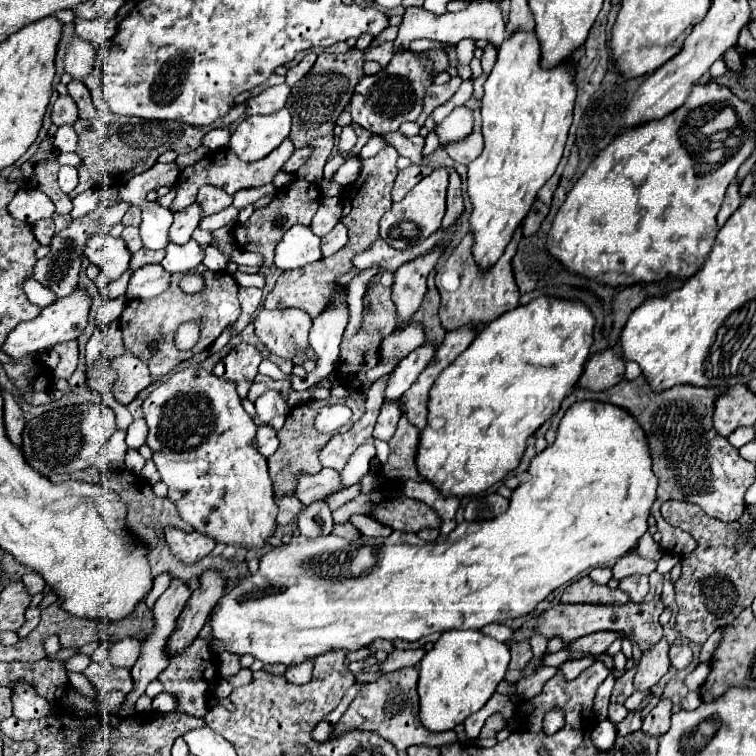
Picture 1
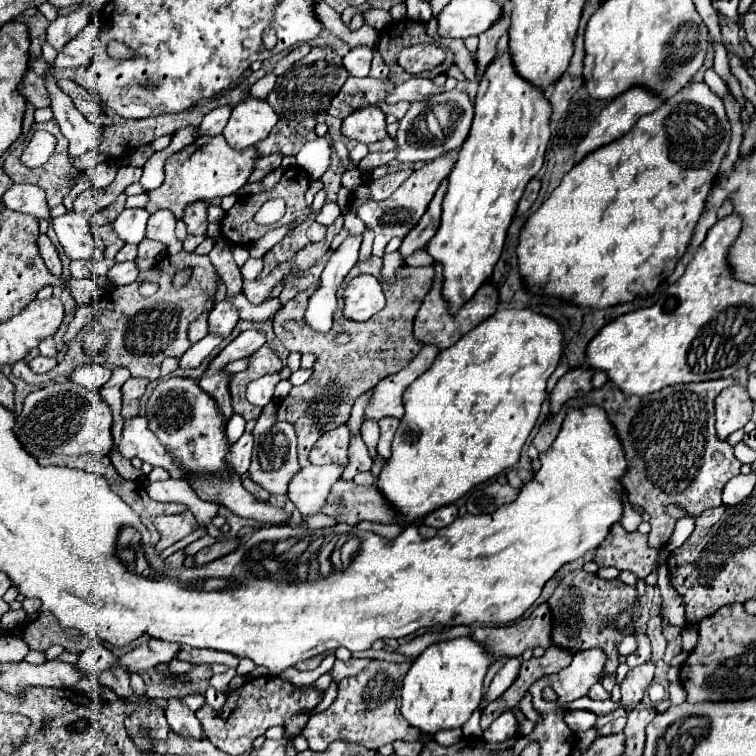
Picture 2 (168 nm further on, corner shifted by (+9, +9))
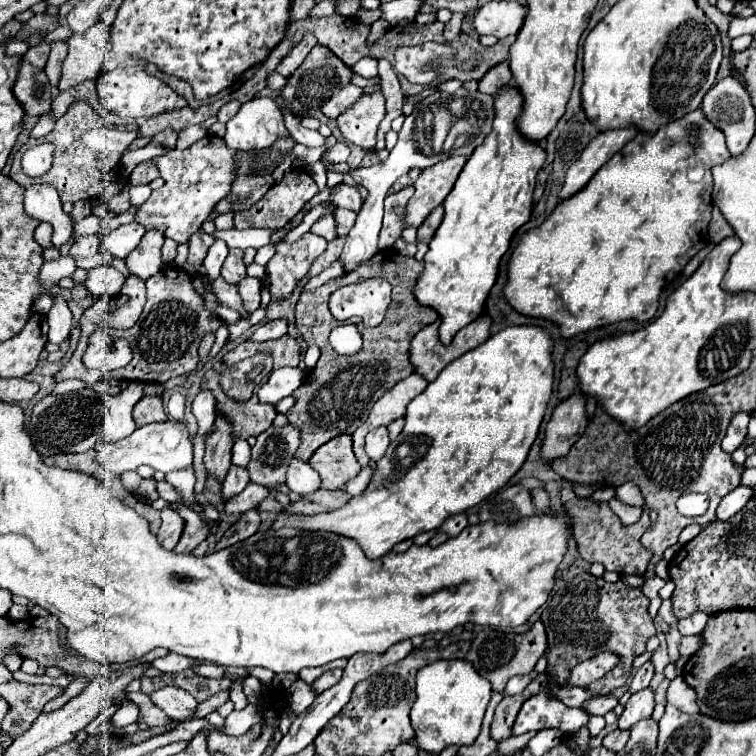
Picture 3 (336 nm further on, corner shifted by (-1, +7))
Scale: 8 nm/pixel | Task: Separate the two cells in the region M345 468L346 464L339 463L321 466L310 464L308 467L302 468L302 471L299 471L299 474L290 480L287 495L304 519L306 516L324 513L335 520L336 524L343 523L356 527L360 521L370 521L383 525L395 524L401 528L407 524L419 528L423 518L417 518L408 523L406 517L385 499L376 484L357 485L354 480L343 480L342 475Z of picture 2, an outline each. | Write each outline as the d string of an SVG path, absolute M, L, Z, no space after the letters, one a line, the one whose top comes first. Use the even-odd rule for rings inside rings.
M332 463L321 466L310 464L290 480L288 497L302 517L322 513L331 487L342 479L346 464Z
M339 479L333 487L331 487L325 506L322 507L322 513L335 520L336 524L343 523L355 527L360 521L370 521L383 525L395 524L401 526L401 528L409 524L419 528L419 525L421 525L423 521L423 518L417 518L417 520L408 523L406 517L385 499L385 496L383 496L379 487L376 487L376 484L357 485L357 483L354 483L354 480L343 479Z

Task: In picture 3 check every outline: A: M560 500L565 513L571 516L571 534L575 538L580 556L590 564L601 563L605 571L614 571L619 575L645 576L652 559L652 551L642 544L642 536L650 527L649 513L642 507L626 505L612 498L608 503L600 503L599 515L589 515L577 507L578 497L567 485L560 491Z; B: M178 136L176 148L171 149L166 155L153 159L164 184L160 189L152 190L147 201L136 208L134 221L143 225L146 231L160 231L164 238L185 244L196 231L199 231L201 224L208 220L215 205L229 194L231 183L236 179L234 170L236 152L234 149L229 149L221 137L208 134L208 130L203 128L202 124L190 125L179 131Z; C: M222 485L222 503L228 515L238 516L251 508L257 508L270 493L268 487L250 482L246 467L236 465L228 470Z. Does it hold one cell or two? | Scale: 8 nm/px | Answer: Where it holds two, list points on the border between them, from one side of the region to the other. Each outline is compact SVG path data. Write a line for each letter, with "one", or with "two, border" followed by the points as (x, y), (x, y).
A: two, border (608, 503), (608, 506), (624, 524), (634, 522), (640, 516), (643, 509)
B: two, border (208, 134), (186, 148), (175, 148)
C: two, border (250, 482), (234, 497), (224, 503)

